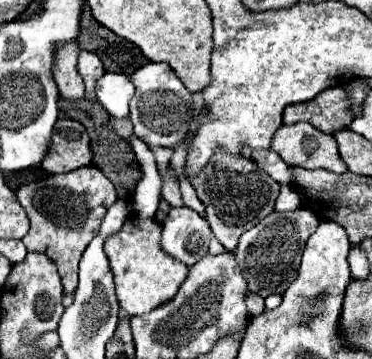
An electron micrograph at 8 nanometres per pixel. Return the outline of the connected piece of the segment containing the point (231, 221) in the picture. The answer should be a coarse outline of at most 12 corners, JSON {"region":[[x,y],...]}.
{"region":[[215,151],[189,183],[227,251],[273,211],[279,183]]}

